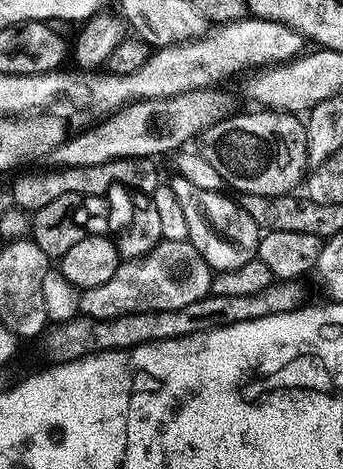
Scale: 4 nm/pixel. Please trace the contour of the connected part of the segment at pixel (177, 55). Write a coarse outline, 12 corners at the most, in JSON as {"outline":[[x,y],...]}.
{"outline":[[248,17],[154,50],[103,79],[103,103],[168,99],[247,65],[289,61],[303,36]]}

